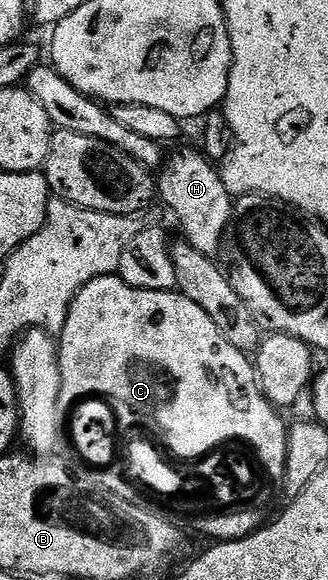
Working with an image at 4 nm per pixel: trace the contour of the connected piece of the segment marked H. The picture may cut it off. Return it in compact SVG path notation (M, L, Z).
M186 147L171 159L169 156L157 176L156 191L182 226L185 242L200 249L200 253L214 257L218 247L220 251L223 246L226 228L230 226L232 197L224 185L221 170L201 150L198 151Z

